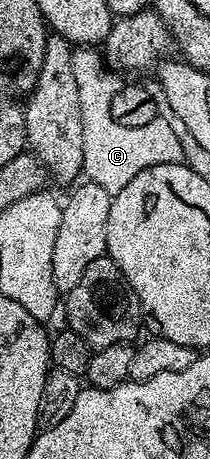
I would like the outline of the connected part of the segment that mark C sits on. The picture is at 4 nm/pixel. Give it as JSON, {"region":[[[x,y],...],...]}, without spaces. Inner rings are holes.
{"region":[[[74,48],[73,59],[75,78],[79,87],[80,106],[83,113],[82,167],[87,171],[88,180],[99,183],[99,187],[104,189],[116,191],[127,187],[127,183],[131,183],[131,179],[135,179],[135,175],[139,175],[139,171],[143,171],[147,167],[155,167],[159,163],[178,163],[184,158],[181,157],[185,153],[184,147],[181,146],[182,134],[176,128],[173,130],[164,121],[164,116],[158,115],[155,119],[151,119],[151,123],[147,123],[147,127],[122,127],[120,123],[115,123],[115,119],[111,119],[111,99],[119,88],[119,81],[112,77],[112,75],[114,76],[112,72],[109,72],[110,74],[105,73],[107,62],[100,48]]]}

